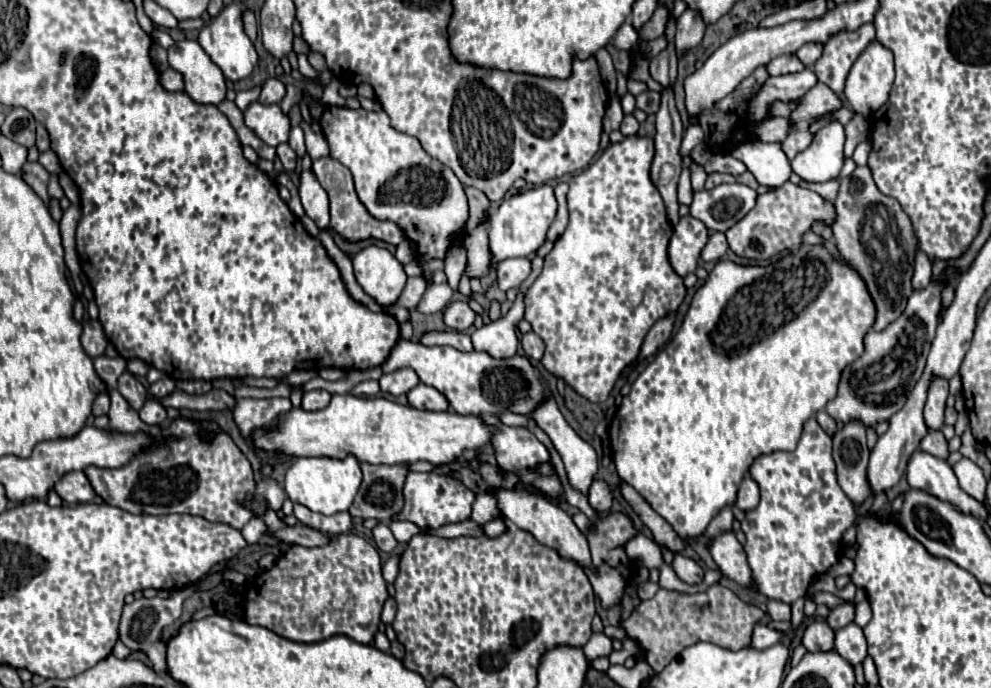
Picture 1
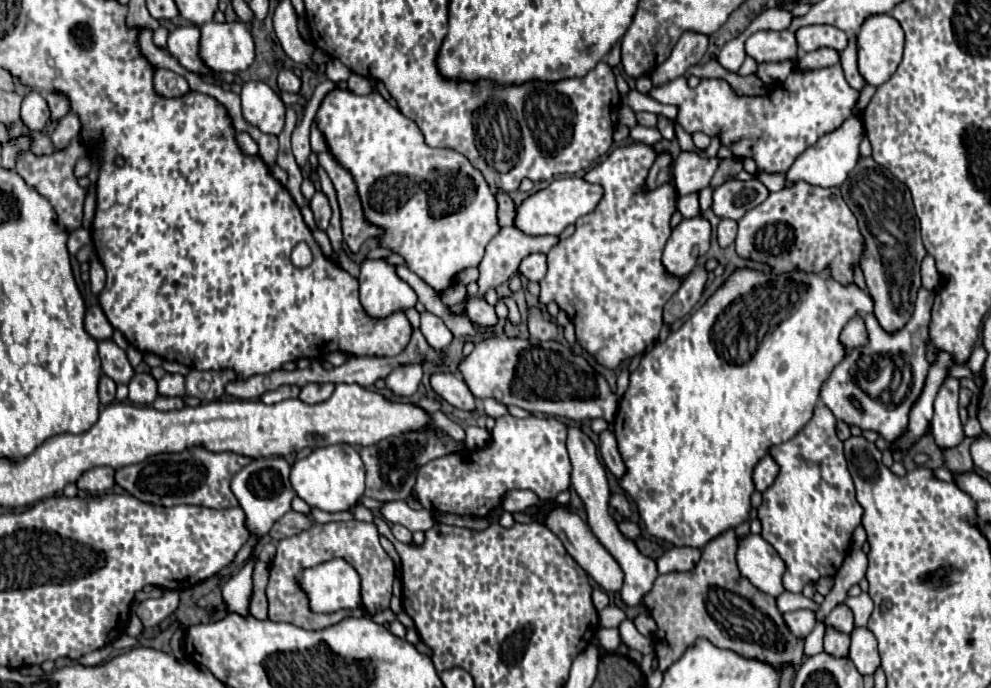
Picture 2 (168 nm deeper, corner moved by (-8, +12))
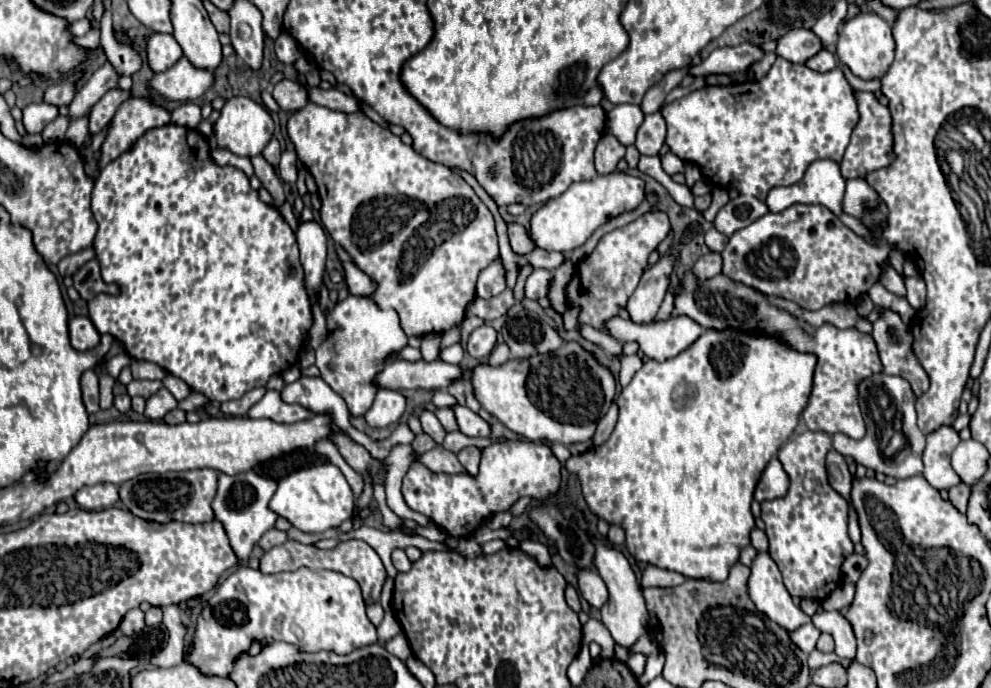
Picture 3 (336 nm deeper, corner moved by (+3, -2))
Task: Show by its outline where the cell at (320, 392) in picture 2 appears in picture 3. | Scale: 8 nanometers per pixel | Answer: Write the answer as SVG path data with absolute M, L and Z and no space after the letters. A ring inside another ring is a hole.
M267 390L267 394L249 410L251 418L271 418L275 422L299 422L311 416L311 410L301 404L285 404L279 398L277 390Z

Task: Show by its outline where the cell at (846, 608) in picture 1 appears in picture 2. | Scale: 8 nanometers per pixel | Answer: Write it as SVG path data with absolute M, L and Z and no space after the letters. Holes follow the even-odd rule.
M838 604L828 616L826 616L826 626L834 628L836 632L842 632L842 634L850 634L854 630L854 618L852 618L852 612L844 606L844 604Z

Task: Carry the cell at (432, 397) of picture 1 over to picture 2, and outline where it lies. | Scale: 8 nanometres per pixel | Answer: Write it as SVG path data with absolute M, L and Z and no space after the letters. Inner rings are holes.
M436 372L430 378L430 384L434 388L434 392L450 402L452 406L466 410L466 412L474 412L476 410L476 398L470 394L470 388L466 386L464 380L460 380L456 374L450 372Z

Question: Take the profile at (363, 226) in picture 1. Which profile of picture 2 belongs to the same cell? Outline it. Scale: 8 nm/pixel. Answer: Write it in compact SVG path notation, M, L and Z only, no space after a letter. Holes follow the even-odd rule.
M328 150L318 154L318 162L326 170L326 174L330 176L338 192L338 204L342 212L342 232L344 232L344 242L348 246L348 252L358 254L360 244L366 238L376 238L378 234L382 234L382 230L366 222L350 172L346 172Z

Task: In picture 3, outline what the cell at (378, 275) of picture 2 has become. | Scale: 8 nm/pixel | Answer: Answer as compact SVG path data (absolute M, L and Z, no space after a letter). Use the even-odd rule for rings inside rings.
M349 294L327 316L327 328L337 330L329 334L325 342L315 350L315 366L321 370L321 378L339 392L353 416L365 414L375 398L377 388L371 384L373 376L383 368L385 358L391 352L399 352L407 344L407 336L401 328L399 314L395 310L383 310L373 298Z

